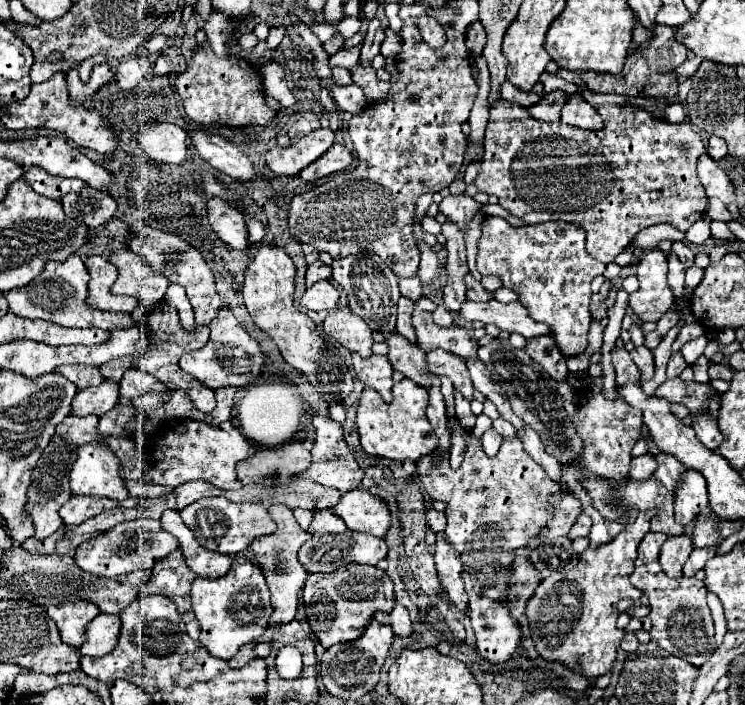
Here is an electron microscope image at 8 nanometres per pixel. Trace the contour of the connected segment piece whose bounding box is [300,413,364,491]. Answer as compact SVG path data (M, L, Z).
M320 413L312 415L312 425L316 427L316 441L314 441L314 447L312 447L312 463L304 473L300 473L300 477L306 477L306 479L316 481L320 485L336 487L340 491L358 489L362 479L364 479L364 471L358 467L354 455L350 453L350 449L344 443L342 425L338 425L334 419L320 415Z

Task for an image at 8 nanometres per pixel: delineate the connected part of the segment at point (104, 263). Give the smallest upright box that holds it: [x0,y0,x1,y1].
[84,255,138,313]

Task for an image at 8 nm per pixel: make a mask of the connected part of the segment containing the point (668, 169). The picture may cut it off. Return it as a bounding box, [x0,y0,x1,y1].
[476,99,708,263]

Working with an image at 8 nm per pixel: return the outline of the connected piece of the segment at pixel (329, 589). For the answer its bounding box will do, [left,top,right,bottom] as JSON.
[304,563,396,647]

